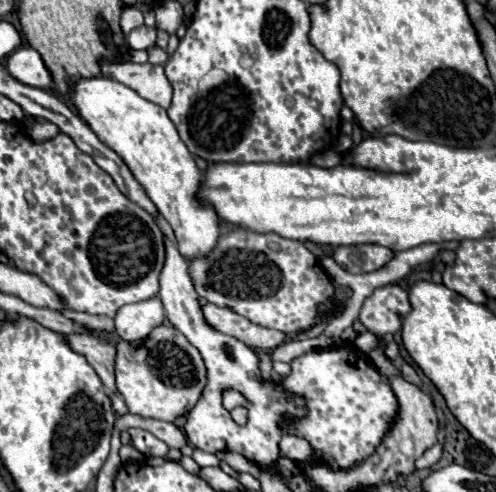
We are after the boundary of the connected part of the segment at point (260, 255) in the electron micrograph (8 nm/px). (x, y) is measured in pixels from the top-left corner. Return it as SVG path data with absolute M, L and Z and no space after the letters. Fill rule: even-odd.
M236 227L228 235L222 235L216 249L208 257L194 259L190 263L190 275L200 299L218 307L228 307L252 323L278 329L288 337L296 337L298 333L312 329L320 321L322 309L334 301L334 285L330 275L300 241L284 239L276 233L254 233L244 227Z

